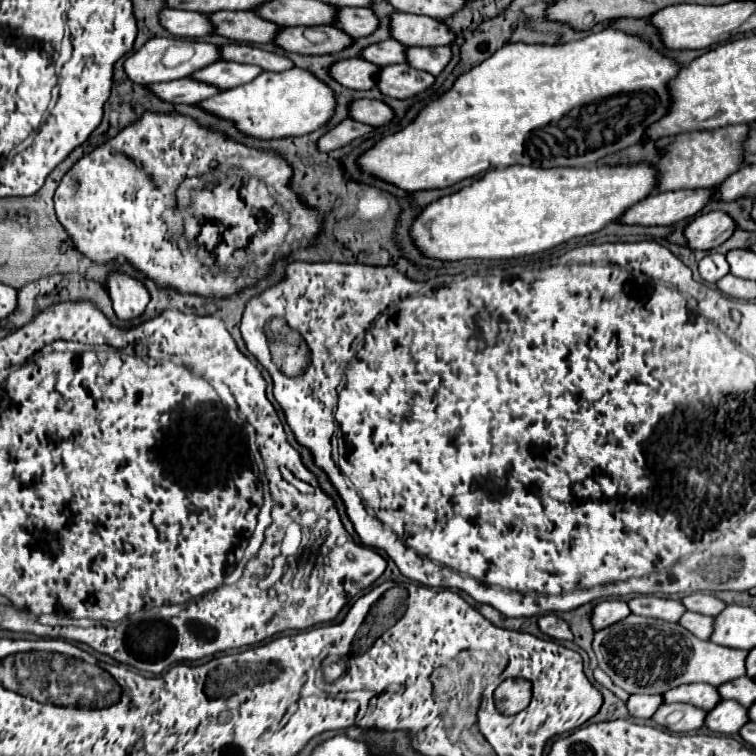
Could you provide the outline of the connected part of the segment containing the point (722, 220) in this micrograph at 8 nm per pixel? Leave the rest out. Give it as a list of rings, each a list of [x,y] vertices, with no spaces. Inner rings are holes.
[[[711,211],[707,215],[695,217],[683,229],[683,235],[687,239],[689,249],[707,251],[707,249],[715,249],[723,241],[727,241],[733,231],[735,231],[735,223],[727,213]]]

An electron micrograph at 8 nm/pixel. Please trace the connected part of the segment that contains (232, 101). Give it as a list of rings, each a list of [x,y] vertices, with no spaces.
[[[293,67],[283,73],[261,73],[251,83],[227,89],[199,103],[199,107],[211,115],[235,123],[235,127],[255,139],[281,139],[307,135],[323,127],[335,109],[333,91],[319,83],[317,77],[311,77],[305,69]]]

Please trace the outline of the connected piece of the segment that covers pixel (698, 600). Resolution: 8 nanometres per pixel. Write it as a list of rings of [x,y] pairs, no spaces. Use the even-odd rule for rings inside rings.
[[[691,593],[691,595],[685,595],[685,597],[681,597],[681,603],[683,603],[683,607],[687,611],[709,615],[709,617],[717,617],[725,609],[725,603],[723,601],[719,601],[713,595],[707,595],[707,593]]]

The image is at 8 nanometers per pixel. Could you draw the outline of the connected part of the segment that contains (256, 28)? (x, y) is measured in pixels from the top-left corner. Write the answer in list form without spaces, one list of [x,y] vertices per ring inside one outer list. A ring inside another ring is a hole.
[[[217,11],[209,15],[213,25],[213,35],[227,37],[237,43],[271,43],[275,33],[281,29],[279,25],[271,25],[255,17],[253,11]]]

